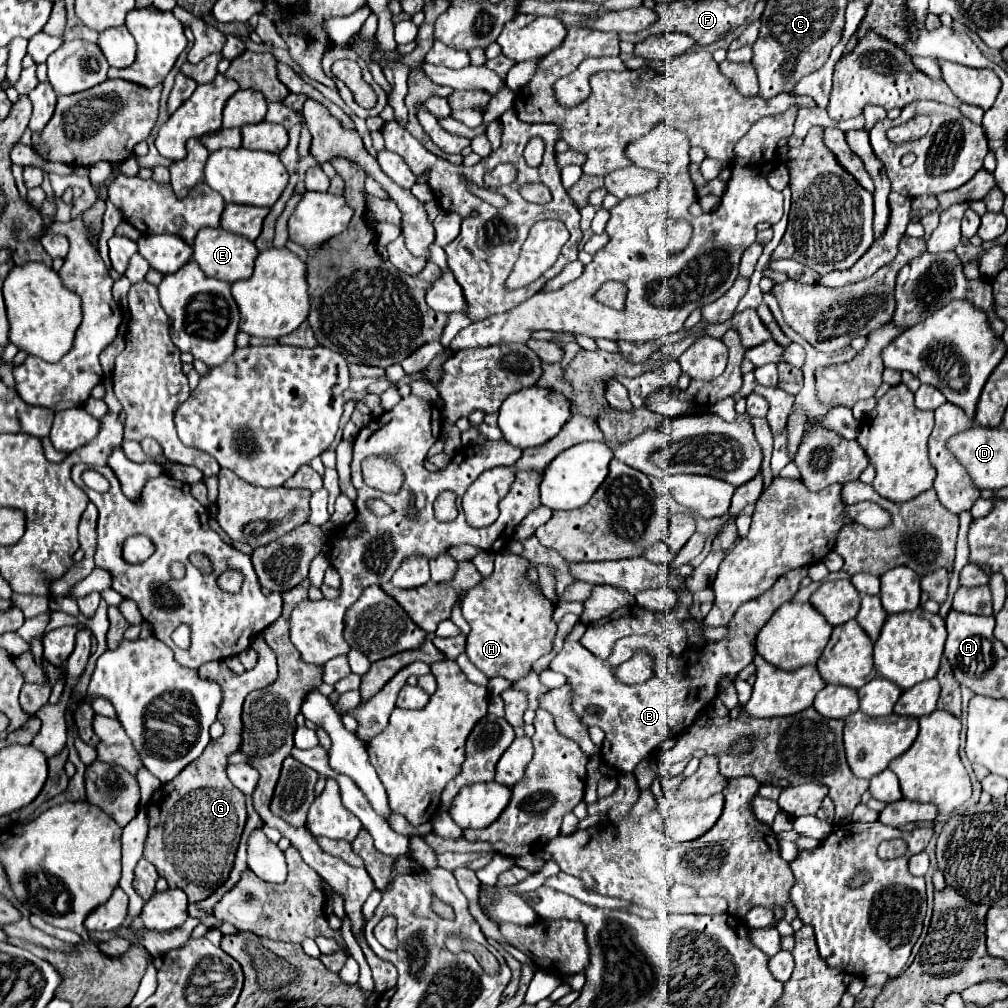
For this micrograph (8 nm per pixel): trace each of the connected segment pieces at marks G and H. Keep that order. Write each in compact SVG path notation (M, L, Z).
M260 634L254 638L254 650L258 652L256 666L240 676L228 670L222 660L206 662L198 668L200 676L212 678L222 686L224 702L220 706L218 720L226 726L224 736L212 740L204 754L192 762L192 766L186 766L174 780L160 786L148 804L150 830L144 842L144 858L156 866L158 874L166 878L170 888L184 890L188 902L204 900L220 882L224 882L224 878L228 878L228 870L232 868L232 858L246 822L244 794L240 794L240 790L236 790L226 776L226 756L238 752L240 748L240 714L244 698L248 692L272 684L278 674L276 654Z
M500 550L496 552L494 572L464 596L462 610L472 628L468 634L468 658L488 678L502 676L510 682L520 680L530 674L532 664L554 646L554 604L542 592L538 592L534 582L526 576L530 566L530 560L524 556Z

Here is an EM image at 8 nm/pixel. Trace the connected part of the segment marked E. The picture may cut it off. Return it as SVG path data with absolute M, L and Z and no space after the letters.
M200 228L194 238L192 250L194 250L192 258L198 262L200 270L204 270L204 274L208 274L212 278L220 278L230 284L236 280L250 278L252 268L254 268L254 260L258 256L258 250L252 240L242 238L238 234L232 234L224 228Z

